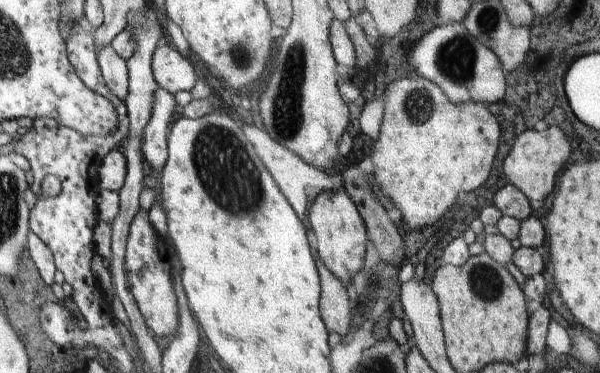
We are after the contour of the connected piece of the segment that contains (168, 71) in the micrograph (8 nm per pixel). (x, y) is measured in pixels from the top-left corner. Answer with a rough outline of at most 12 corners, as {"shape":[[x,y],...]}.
{"shape":[[174,47],[152,53],[152,77],[170,95],[200,77]]}

